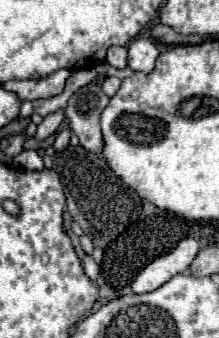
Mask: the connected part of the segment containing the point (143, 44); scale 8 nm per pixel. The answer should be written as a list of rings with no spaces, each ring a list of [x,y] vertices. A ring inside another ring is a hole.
[[[138,38],[132,40],[128,46],[128,66],[136,72],[152,72],[154,62],[158,58],[158,46],[150,38]]]

